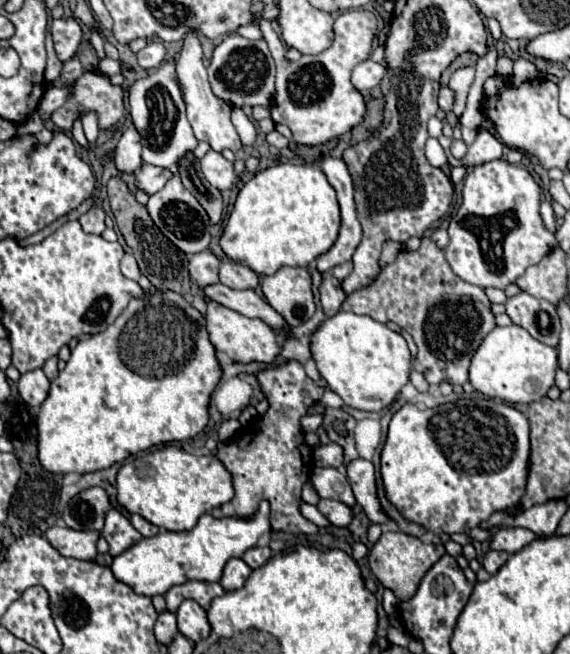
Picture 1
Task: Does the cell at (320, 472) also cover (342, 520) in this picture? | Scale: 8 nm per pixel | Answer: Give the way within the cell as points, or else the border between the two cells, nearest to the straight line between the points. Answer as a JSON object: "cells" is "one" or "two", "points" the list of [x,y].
{"cells":"two","points":[[320,498],[334,499],[335,501],[340,501],[341,503],[345,503],[345,505],[348,505],[350,508],[355,509]]}

